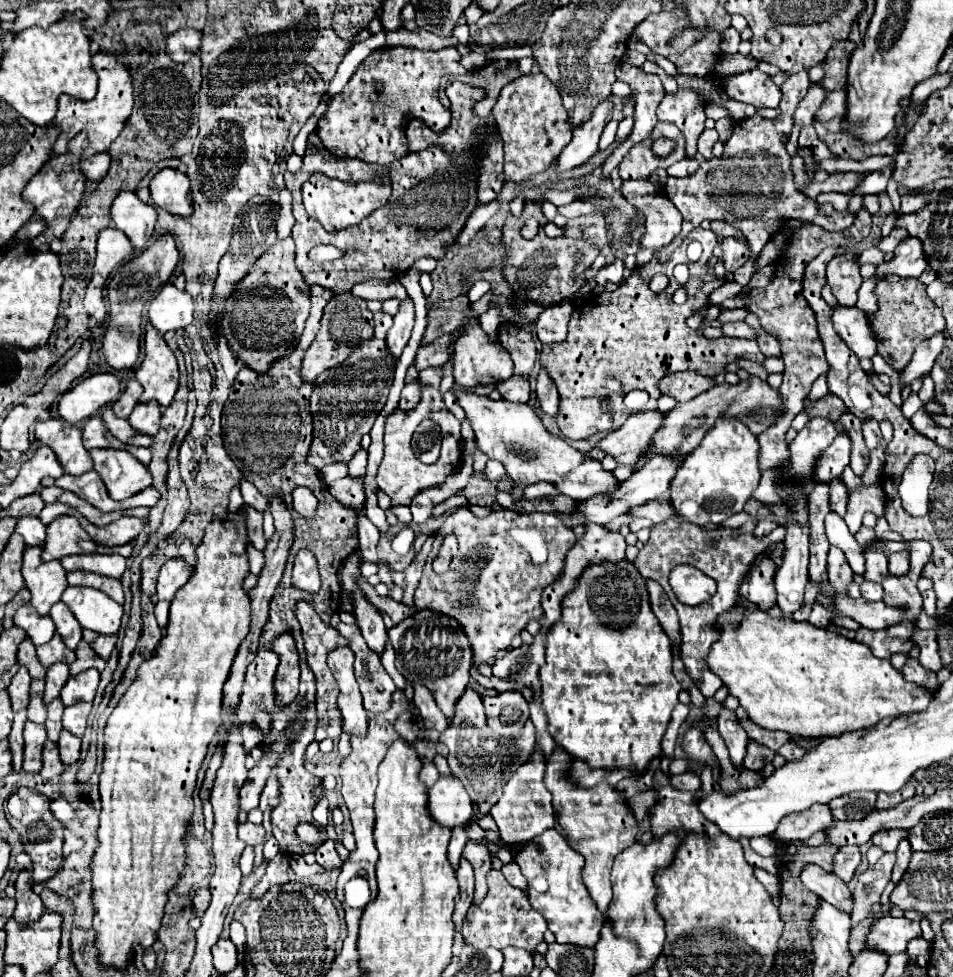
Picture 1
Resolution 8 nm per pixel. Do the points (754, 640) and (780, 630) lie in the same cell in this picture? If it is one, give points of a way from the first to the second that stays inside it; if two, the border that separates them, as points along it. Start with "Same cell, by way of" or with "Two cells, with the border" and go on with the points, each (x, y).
Same cell, by way of (778, 643)

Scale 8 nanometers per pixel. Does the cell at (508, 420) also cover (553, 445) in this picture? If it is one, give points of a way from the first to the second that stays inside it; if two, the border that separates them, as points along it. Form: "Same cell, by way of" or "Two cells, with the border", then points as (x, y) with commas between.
Same cell, by way of (532, 429)

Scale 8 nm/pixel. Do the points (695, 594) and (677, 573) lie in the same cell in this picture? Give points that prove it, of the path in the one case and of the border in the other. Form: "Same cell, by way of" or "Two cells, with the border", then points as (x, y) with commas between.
Same cell, by way of (689, 591)

